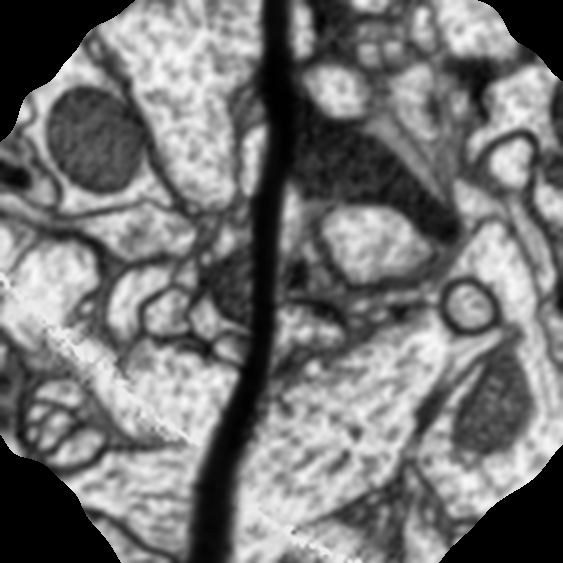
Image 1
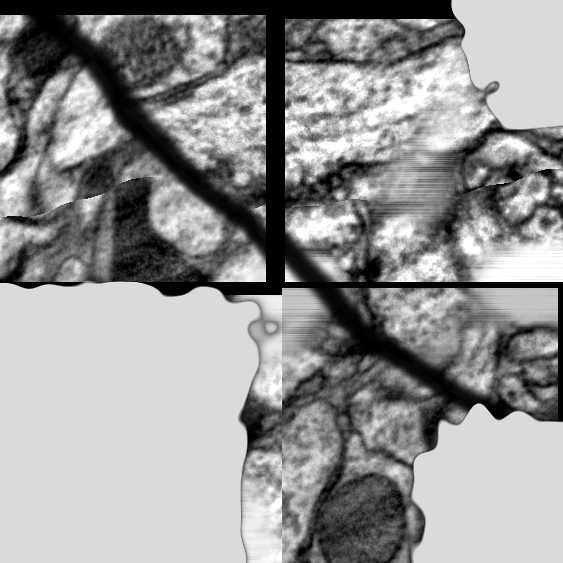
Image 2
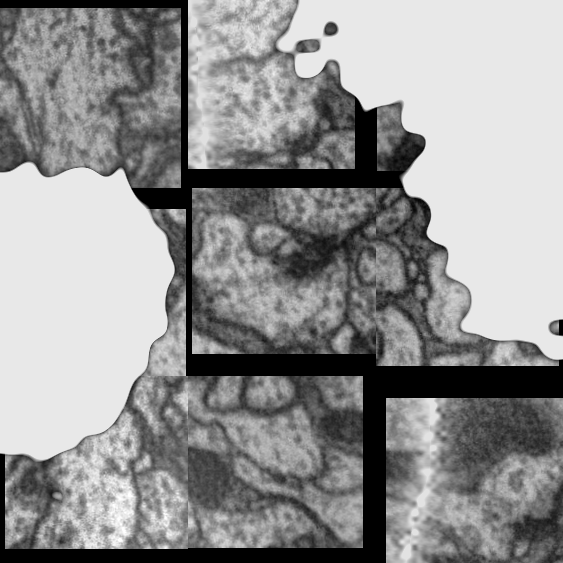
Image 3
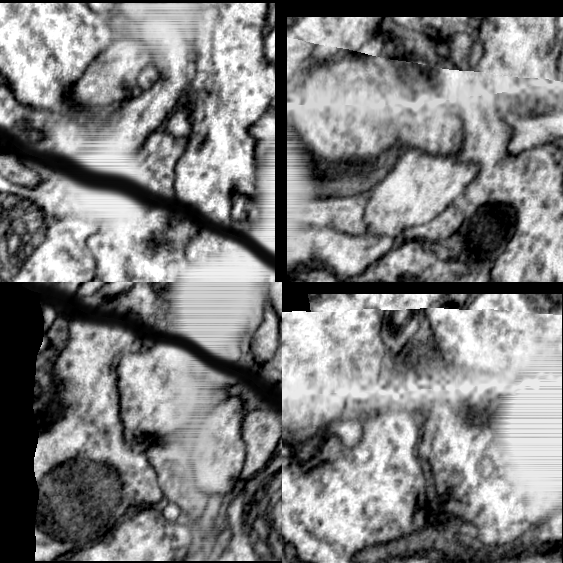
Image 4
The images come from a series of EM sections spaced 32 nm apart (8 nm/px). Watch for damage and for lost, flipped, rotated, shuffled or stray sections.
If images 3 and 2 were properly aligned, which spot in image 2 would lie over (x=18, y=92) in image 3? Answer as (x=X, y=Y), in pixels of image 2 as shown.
(x=212, y=72)

